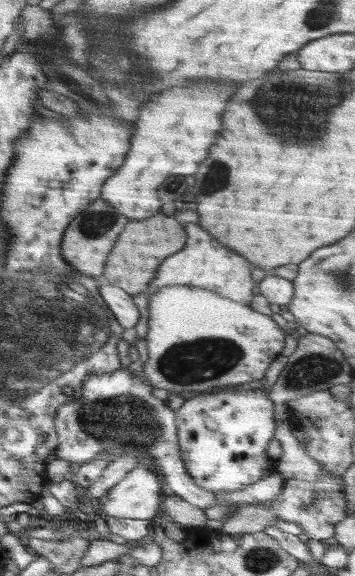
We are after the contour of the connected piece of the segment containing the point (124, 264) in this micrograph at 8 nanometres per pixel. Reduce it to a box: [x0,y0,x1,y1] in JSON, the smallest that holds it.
[102,212,187,294]

